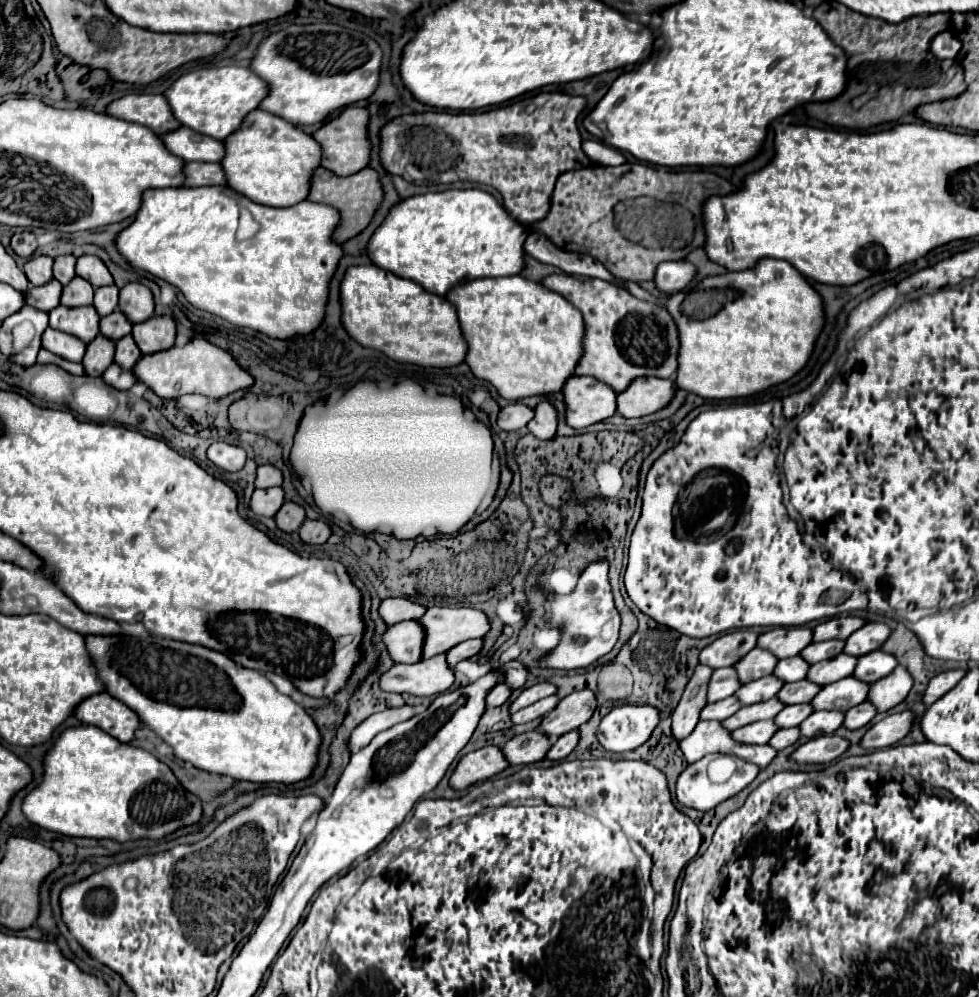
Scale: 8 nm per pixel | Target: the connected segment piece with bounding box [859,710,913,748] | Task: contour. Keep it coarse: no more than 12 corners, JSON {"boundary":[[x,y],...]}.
{"boundary":[[909,710],[885,716],[861,738],[861,748],[893,746],[909,732]]}

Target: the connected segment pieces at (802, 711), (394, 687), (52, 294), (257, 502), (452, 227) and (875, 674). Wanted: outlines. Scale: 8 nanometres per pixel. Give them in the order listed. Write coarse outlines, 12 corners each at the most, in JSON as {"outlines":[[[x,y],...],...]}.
{"outlines":[[[809,704],[785,706],[773,722],[779,728],[799,726]],[[443,658],[395,664],[379,686],[397,694],[435,696],[455,680]],[[51,280],[25,294],[25,306],[49,312],[59,306],[61,288]],[[283,488],[255,490],[249,508],[257,516],[275,516]],[[479,190],[393,204],[369,260],[445,296],[515,276],[525,226]],[[881,650],[857,658],[853,678],[861,682],[887,676],[897,666]]]}

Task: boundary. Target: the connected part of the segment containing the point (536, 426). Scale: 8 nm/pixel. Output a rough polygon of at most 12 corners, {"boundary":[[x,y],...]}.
{"boundary":[[547,400],[535,406],[527,430],[541,440],[553,438],[557,412]]}

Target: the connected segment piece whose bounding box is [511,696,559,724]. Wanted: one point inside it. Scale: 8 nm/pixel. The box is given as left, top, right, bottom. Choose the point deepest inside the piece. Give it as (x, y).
(540, 708)

